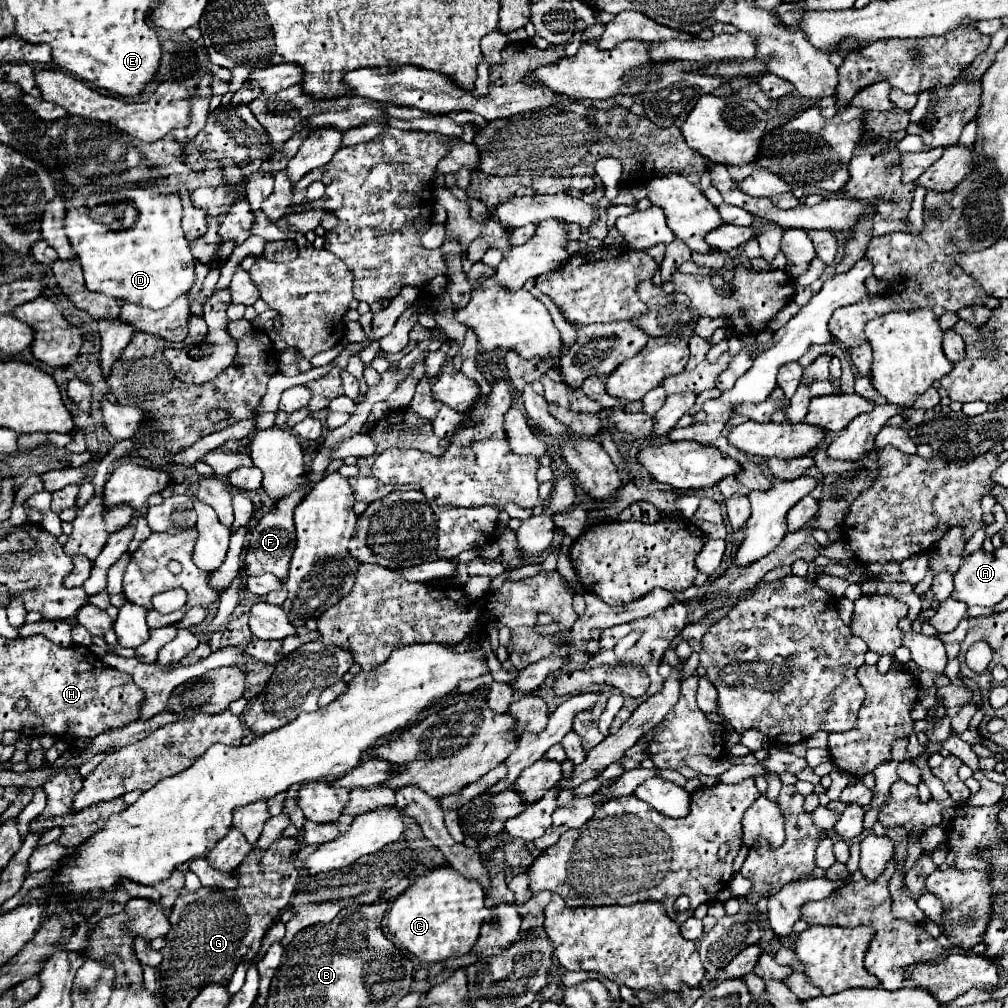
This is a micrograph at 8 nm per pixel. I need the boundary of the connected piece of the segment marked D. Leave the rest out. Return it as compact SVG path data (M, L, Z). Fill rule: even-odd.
M146 186L118 190L118 198L128 200L138 210L136 222L126 230L110 230L106 224L94 222L86 208L76 206L74 200L70 200L70 208L64 214L64 232L80 258L86 288L152 310L166 308L194 284L196 260L180 226L180 196L176 192L160 194L156 186Z

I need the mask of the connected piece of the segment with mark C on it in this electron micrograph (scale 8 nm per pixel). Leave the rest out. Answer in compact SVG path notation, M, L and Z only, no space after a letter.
M452 866L430 868L394 900L388 910L388 932L422 962L442 962L472 950L482 922L492 918L492 908L484 904L484 890L478 880L464 878Z

